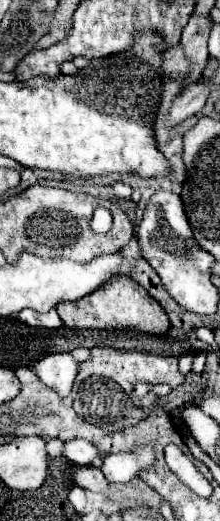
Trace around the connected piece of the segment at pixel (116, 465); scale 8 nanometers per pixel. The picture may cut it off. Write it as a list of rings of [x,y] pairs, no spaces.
[[[149,443],[137,445],[135,451],[107,455],[101,465],[101,473],[109,483],[127,483],[139,475],[141,469],[153,465],[155,451]]]

